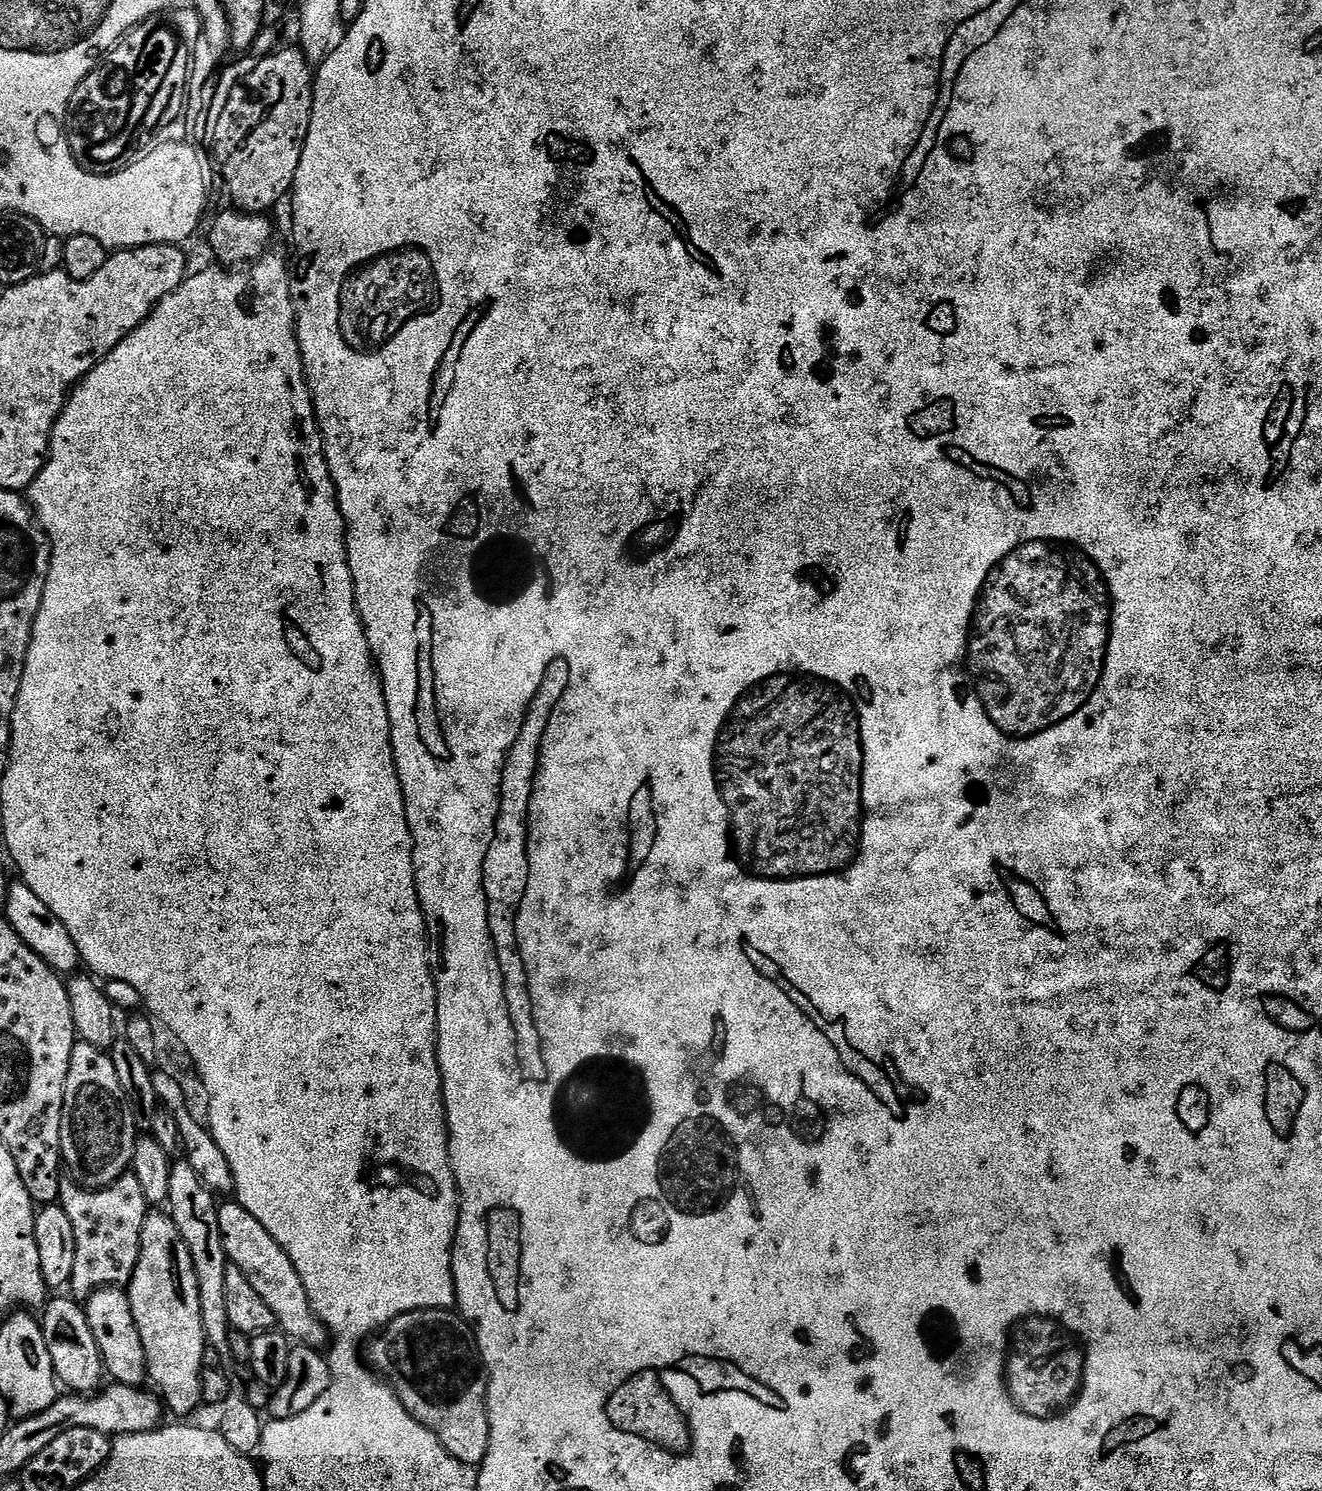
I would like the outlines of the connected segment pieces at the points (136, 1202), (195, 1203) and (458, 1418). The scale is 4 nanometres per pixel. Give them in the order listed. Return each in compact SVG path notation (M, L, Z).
M132 1171L119 1176L109 1188L81 1188L75 1182L64 1182L60 1186L60 1208L66 1210L74 1226L74 1274L70 1292L75 1299L83 1302L103 1288L124 1288L132 1280L134 1266L138 1266L138 1254L142 1246L142 1226L146 1222L150 1205L142 1186Z
M185 1158L177 1159L170 1170L170 1194L166 1208L178 1226L178 1234L182 1234L182 1242L186 1242L190 1250L190 1258L194 1258L194 1274L198 1274L198 1302L202 1302L202 1326L207 1347L228 1354L230 1317L226 1314L226 1270L230 1265L222 1246L222 1230L218 1230L220 1209L212 1189L204 1184Z
M447 1308L402 1314L371 1337L366 1348L366 1360L372 1371L394 1390L408 1413L426 1426L426 1430L433 1432L438 1442L442 1442L458 1462L479 1466L487 1461L490 1442L488 1373L484 1370L484 1359L480 1357L476 1337L463 1316Z

